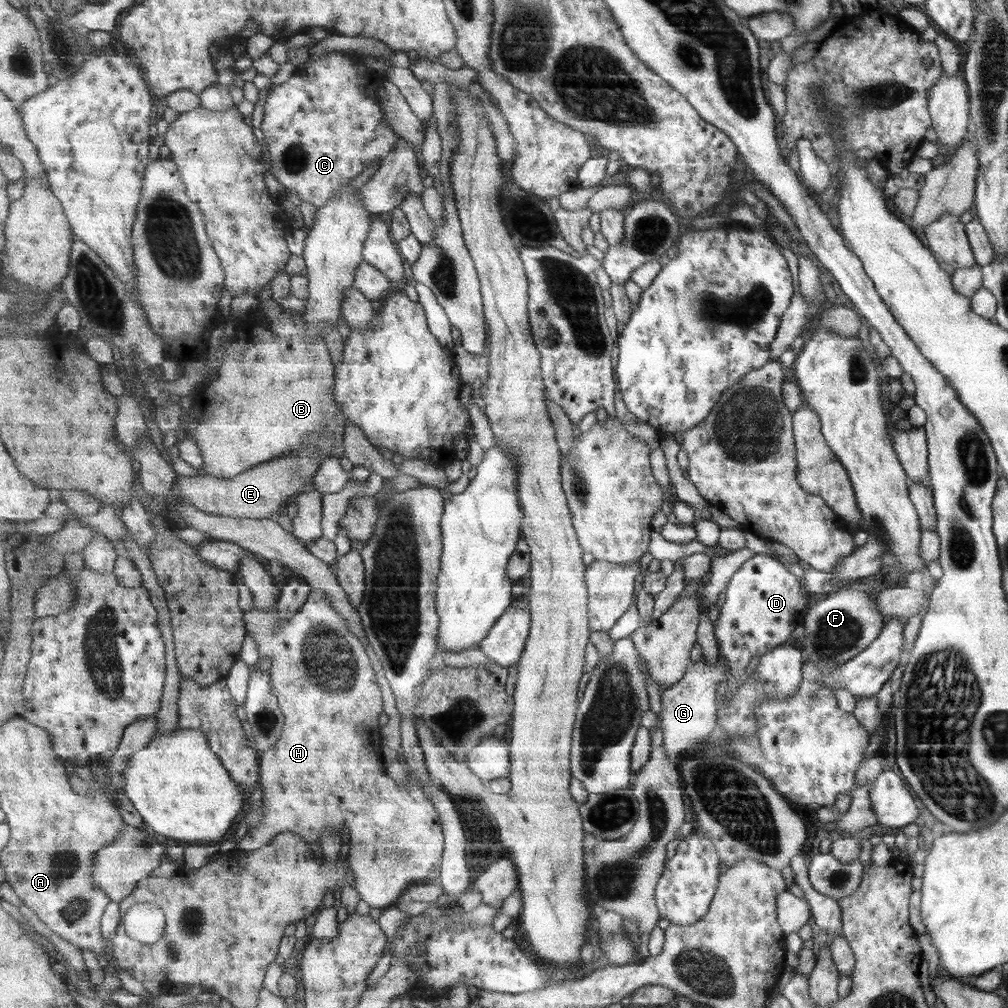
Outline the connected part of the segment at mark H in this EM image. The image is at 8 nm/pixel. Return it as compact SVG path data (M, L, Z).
M313 589L310 592L308 601L297 614L294 614L288 621L280 624L280 614L277 610L272 613L262 611L259 607L253 606L249 612L244 615L246 620L246 630L248 634L255 640L260 658L271 658L271 680L274 684L274 691L278 695L279 707L281 707L286 724L282 730L282 736L272 751L262 751L260 756L261 766L261 783L263 788L264 800L264 817L262 821L255 825L253 830L249 831L241 840L238 848L243 851L256 851L266 847L280 832L293 832L295 835L303 836L309 844L317 842L322 838L322 834L328 828L334 828L335 831L348 837L350 841L349 859L351 860L352 874L357 878L356 891L360 895L360 900L365 900L370 908L379 909L381 911L395 906L398 902L405 898L407 888L415 882L422 882L427 878L435 866L442 864L444 848L446 848L446 836L442 823L442 816L436 809L434 802L428 797L428 794L422 789L422 784L411 774L409 774L409 766L406 760L402 760L407 770L408 783L399 786L385 770L383 764L383 756L381 751L382 744L382 727L379 726L379 716L383 714L383 692L379 688L375 670L369 662L369 654L365 650L362 640L348 627L348 620L334 607L330 596L323 592L323 589Z

